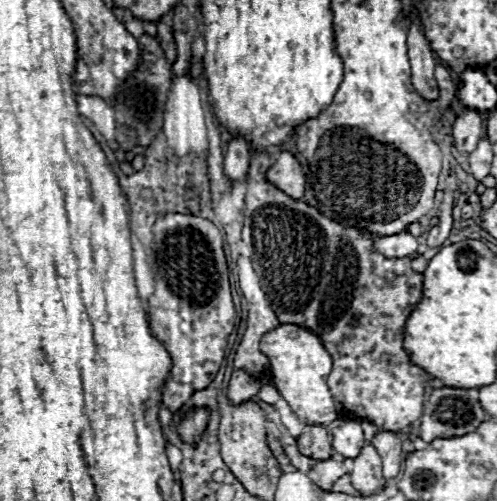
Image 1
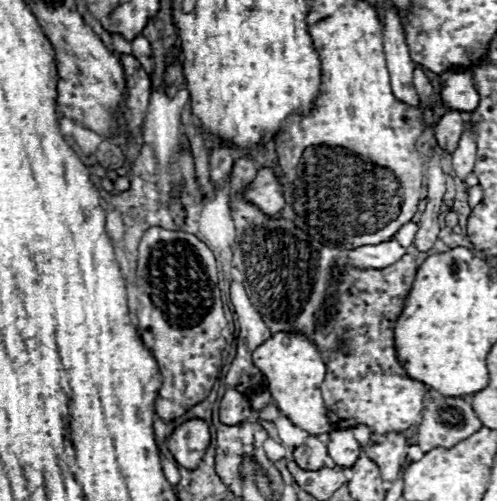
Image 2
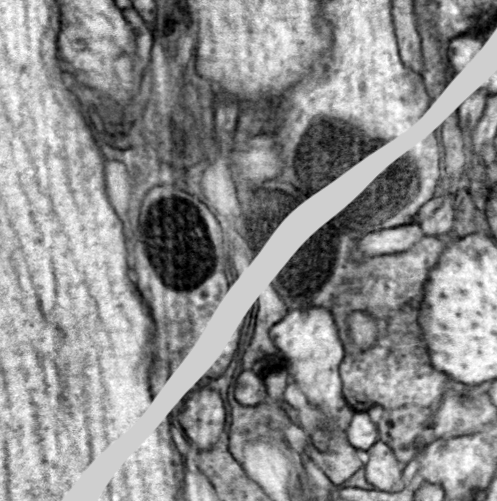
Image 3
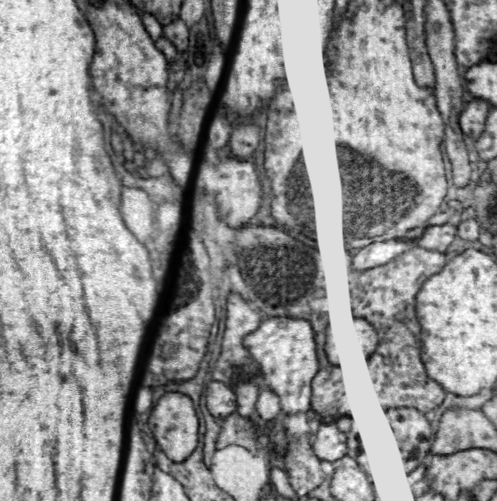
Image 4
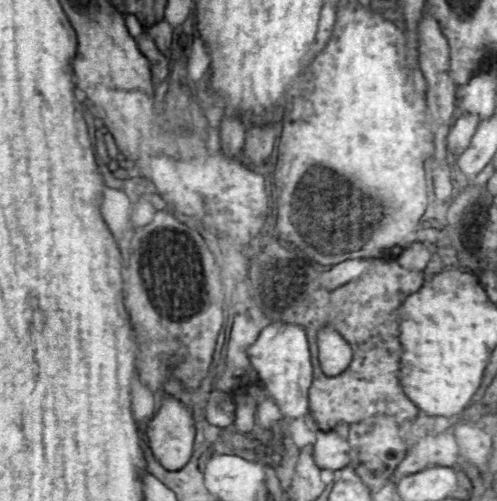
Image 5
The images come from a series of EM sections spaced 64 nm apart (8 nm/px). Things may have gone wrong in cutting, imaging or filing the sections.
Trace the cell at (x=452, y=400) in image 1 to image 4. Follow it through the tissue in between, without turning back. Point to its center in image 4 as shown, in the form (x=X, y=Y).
(x=460, y=429)

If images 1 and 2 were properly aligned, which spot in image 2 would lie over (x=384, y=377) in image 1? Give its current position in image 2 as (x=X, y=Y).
(x=377, y=386)

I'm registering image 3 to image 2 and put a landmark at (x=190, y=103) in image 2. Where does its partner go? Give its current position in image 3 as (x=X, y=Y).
(x=194, y=64)

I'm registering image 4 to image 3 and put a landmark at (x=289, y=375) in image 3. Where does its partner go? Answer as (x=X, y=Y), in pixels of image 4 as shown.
(x=261, y=386)

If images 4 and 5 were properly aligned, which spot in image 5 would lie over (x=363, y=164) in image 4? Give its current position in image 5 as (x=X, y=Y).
(x=343, y=180)

